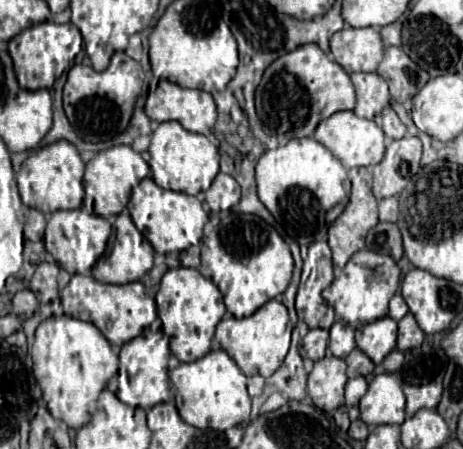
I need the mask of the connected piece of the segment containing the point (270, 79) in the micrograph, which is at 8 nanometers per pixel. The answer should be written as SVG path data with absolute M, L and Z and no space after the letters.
M316 44L298 46L280 56L264 70L262 82L256 88L256 112L280 140L312 136L320 120L340 110L354 110L354 106L356 94L350 76Z

